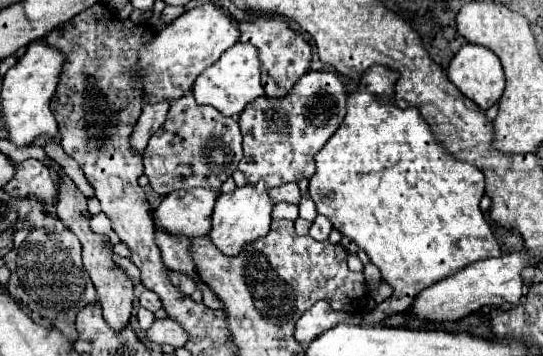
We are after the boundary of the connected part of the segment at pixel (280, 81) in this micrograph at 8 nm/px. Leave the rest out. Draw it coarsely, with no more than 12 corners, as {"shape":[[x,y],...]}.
{"shape":[[284,19],[242,21],[260,51],[262,85],[286,97],[310,69],[312,49]]}

